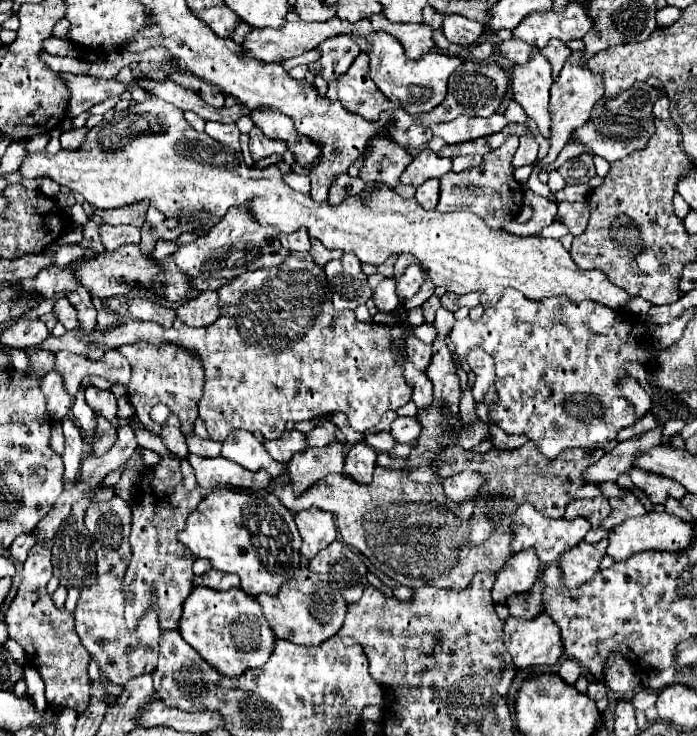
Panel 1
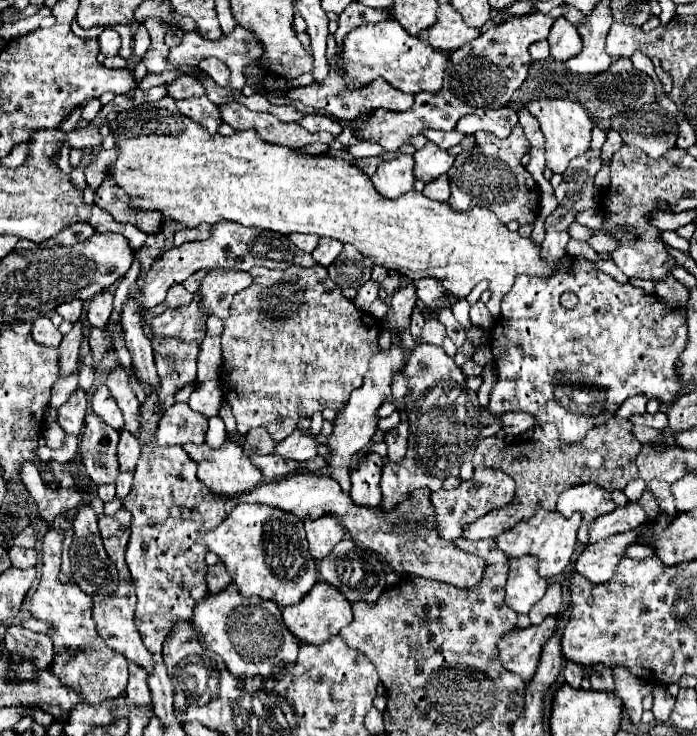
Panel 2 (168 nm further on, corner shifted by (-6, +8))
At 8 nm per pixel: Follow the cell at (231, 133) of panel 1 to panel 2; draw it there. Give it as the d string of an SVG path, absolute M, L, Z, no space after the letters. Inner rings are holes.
M206 96L202 98L186 98L186 100L176 100L178 110L188 116L190 120L206 126L210 134L218 132L220 126L220 110L216 104L212 104Z

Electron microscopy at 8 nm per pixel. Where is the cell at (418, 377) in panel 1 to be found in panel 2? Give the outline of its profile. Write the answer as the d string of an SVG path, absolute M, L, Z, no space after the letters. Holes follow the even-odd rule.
M412 282L402 284L398 290L398 294L394 294L390 298L390 310L384 316L386 320L386 328L388 330L400 330L402 332L402 344L406 346L406 352L410 352L416 342L410 336L410 314L414 310L416 304L416 286Z

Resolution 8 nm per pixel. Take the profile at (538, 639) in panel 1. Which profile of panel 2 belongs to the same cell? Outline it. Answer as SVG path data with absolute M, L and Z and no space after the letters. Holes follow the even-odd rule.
M548 616L538 626L530 626L526 630L514 628L506 636L502 636L502 640L498 642L498 654L502 666L508 672L518 674L524 682L530 682L534 670L538 668L538 658L542 654L540 650L546 644L546 638L554 634L554 626L556 616Z

